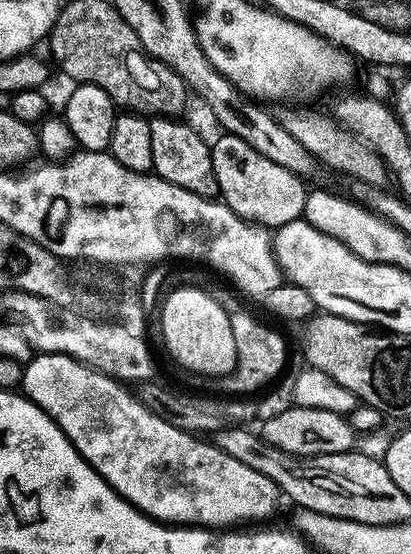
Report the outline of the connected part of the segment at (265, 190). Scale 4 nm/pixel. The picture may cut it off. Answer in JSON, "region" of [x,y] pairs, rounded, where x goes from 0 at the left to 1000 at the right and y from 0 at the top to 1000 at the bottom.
{"region":[[[535,244],[526,256],[513,256],[511,267],[521,323],[530,323],[535,339],[533,354],[582,392],[662,417],[737,394],[752,343],[740,341],[742,329],[723,312],[696,309],[696,301],[676,301],[676,294],[647,287],[647,280],[628,280],[608,258],[562,244]]]}

